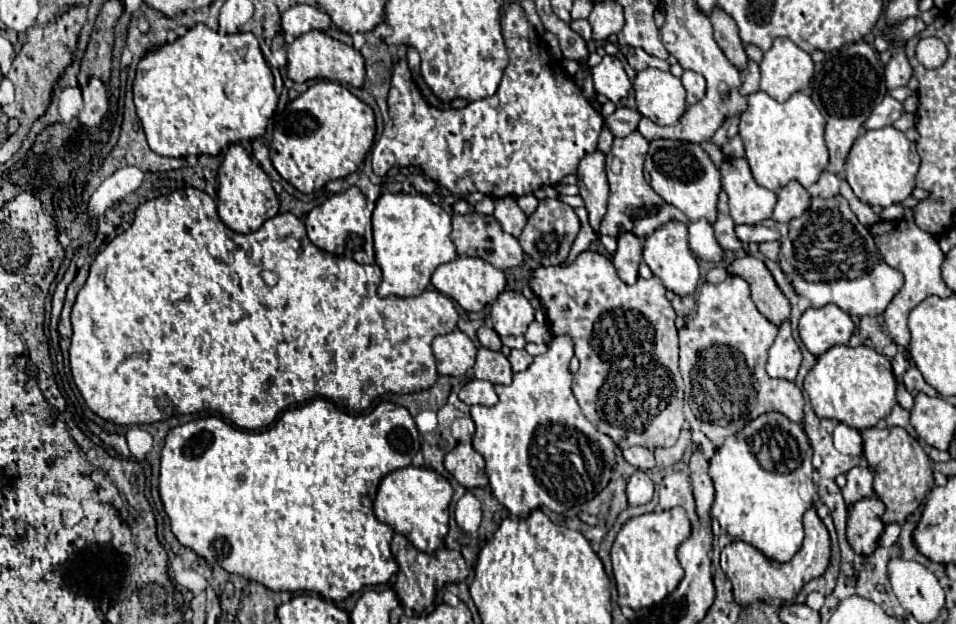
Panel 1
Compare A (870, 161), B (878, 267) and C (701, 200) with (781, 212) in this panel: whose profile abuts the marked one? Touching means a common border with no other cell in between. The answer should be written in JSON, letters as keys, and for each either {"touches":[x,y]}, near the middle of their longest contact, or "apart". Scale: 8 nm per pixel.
{"A":"apart","B":{"touches":[803,213]},"C":"apart"}

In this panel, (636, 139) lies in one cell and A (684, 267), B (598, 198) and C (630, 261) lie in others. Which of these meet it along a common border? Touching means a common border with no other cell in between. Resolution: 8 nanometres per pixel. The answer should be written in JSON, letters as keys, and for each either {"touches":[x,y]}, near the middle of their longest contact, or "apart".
{"A":{"touches":[663,224]},"B":{"touches":[608,193]},"C":{"touches":[629,231]}}

